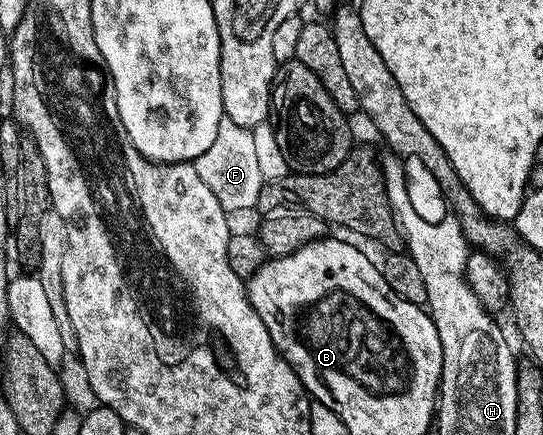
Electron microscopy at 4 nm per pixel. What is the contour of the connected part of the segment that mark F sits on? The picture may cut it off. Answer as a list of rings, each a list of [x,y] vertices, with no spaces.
[[[223,117],[220,120],[220,128],[216,128],[216,140],[212,140],[208,152],[194,159],[192,164],[196,172],[200,172],[200,180],[204,180],[208,188],[212,188],[212,196],[220,200],[227,212],[253,211],[257,207],[263,180],[256,160],[251,127],[232,124],[232,120]]]

